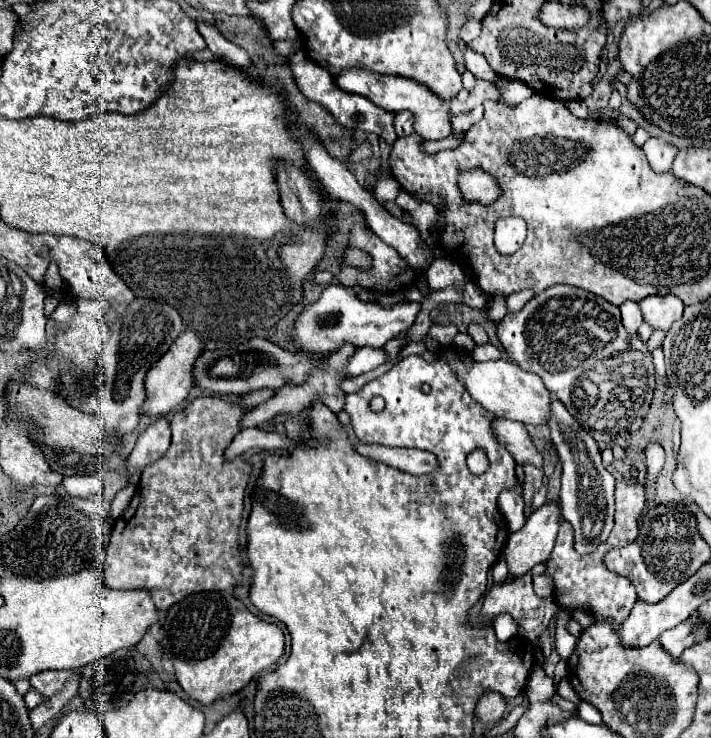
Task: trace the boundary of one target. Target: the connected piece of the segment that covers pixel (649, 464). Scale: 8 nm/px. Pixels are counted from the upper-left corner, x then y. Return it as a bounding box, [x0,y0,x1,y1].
[646,444,664,498]

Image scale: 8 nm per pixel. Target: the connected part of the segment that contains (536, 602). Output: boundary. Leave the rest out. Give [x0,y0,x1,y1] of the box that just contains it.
[484,574,560,642]

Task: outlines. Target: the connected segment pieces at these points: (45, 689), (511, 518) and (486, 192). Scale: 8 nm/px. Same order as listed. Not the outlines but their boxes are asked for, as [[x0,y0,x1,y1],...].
[[30,670,72,696],[498,488,526,532],[460,168,502,206]]

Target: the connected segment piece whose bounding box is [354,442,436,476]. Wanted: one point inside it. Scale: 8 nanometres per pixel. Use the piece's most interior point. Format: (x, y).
(411, 460)

